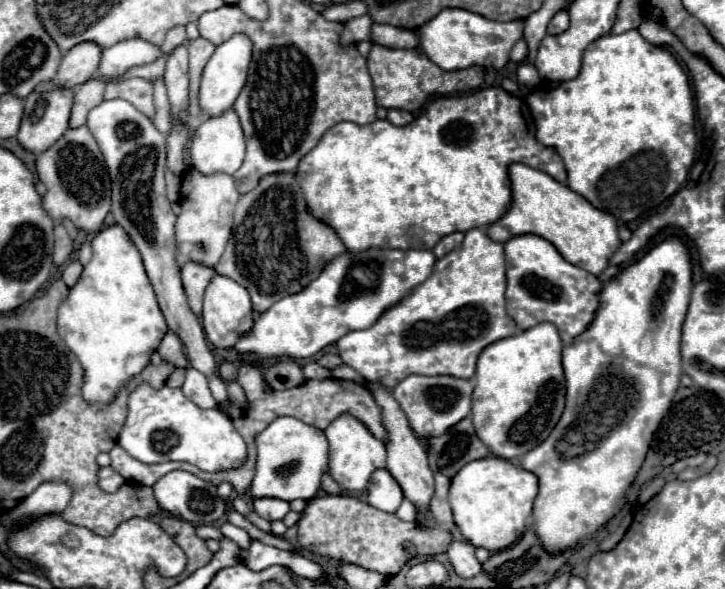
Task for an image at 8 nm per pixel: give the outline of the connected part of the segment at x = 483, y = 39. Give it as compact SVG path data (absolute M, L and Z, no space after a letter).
M446 8L438 16L428 20L422 28L418 28L414 34L418 38L420 50L442 70L460 70L474 64L500 70L508 62L510 48L522 38L522 28L522 20L494 22L462 8Z

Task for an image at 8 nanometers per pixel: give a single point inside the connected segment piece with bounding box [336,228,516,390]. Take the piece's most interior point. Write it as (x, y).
(441, 328)

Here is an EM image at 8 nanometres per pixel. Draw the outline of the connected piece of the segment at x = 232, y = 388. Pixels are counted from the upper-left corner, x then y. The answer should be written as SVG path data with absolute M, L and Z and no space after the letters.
M236 381L228 384L228 396L230 398L230 401L242 410L248 408L244 391Z

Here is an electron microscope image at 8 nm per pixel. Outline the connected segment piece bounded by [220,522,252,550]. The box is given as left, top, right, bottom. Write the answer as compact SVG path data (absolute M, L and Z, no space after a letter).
M230 522L222 524L222 526L220 526L220 530L222 530L222 534L224 534L226 538L234 540L234 542L236 542L236 544L238 544L242 550L250 548L250 542L252 542L252 538L248 536L248 532L246 532L246 530L242 530L242 528L238 528L238 526L230 524Z

